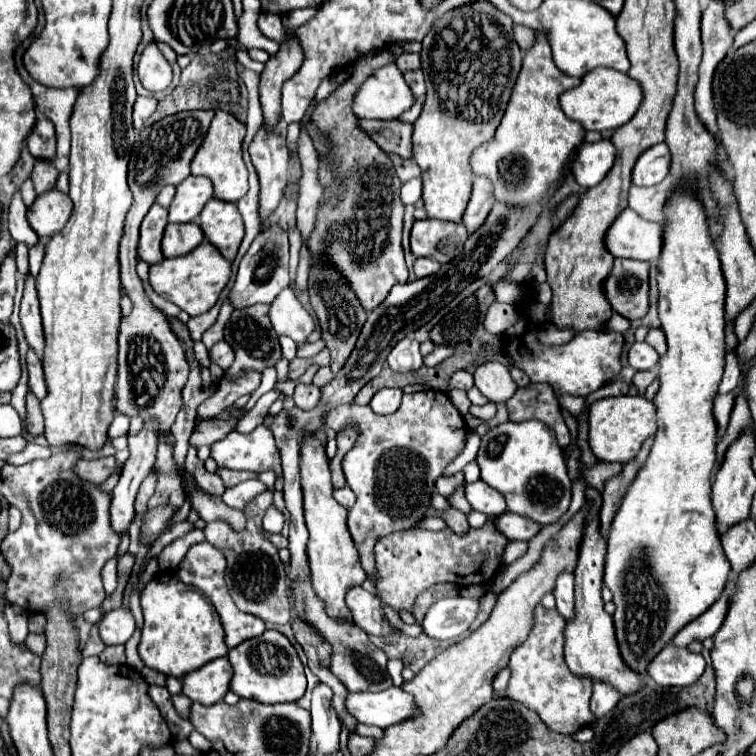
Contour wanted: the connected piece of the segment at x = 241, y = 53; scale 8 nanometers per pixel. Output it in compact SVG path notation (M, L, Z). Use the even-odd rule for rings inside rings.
M245 48L236 49L236 58L239 63L250 70L257 73L261 73L264 69L264 64L253 61L248 54L248 50Z

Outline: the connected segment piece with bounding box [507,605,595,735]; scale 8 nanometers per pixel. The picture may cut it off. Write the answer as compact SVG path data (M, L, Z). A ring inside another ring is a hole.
M543 605L535 607L533 629L527 639L515 647L507 665L511 669L507 695L537 711L541 719L549 725L549 729L571 735L583 727L593 725L595 719L589 711L591 679L581 679L573 675L563 661L563 637L559 633L563 631L563 627L565 619L561 619L561 613L557 609L545 609Z

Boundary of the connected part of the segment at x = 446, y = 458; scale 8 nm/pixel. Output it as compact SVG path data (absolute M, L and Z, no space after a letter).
M427 389L403 395L401 407L387 417L373 413L371 407L359 407L355 403L339 405L323 415L323 425L337 433L345 427L357 429L355 445L343 457L347 485L357 495L355 505L349 509L347 525L361 565L371 577L375 575L373 547L377 539L393 531L413 529L415 523L425 517L435 479L465 445L465 421L453 407L449 395Z

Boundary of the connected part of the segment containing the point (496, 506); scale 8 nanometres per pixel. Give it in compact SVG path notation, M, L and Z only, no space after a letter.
M477 481L477 483L467 483L465 485L465 495L467 495L467 501L469 505L475 509L475 511L481 511L485 515L501 515L507 511L507 503L505 503L505 497L489 487L485 481Z

